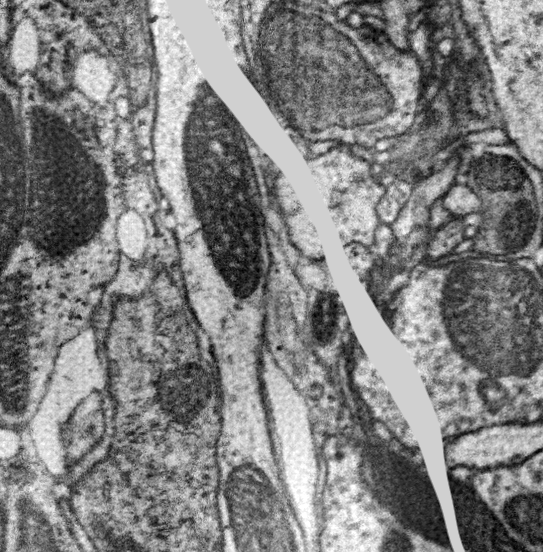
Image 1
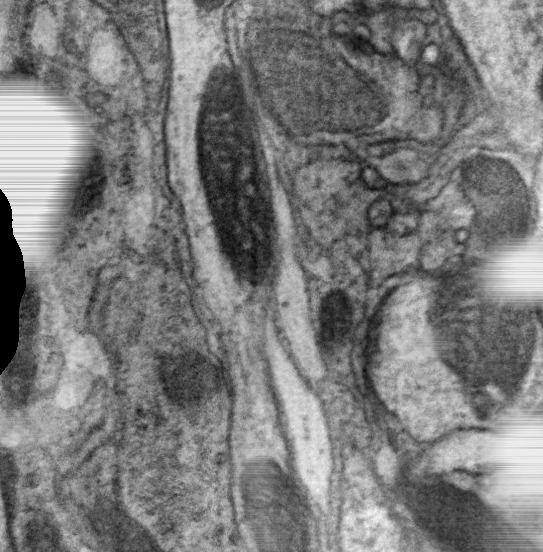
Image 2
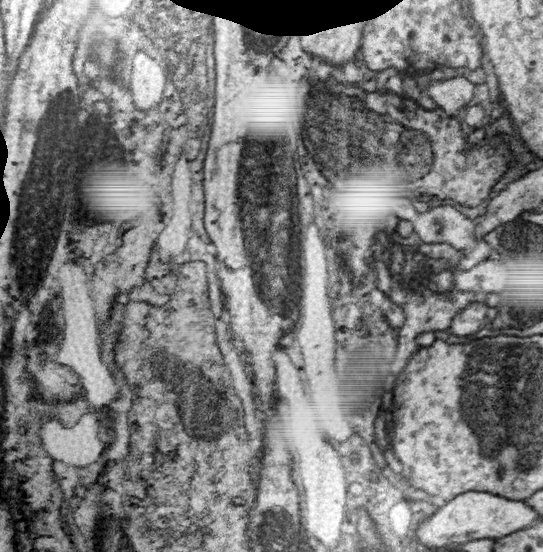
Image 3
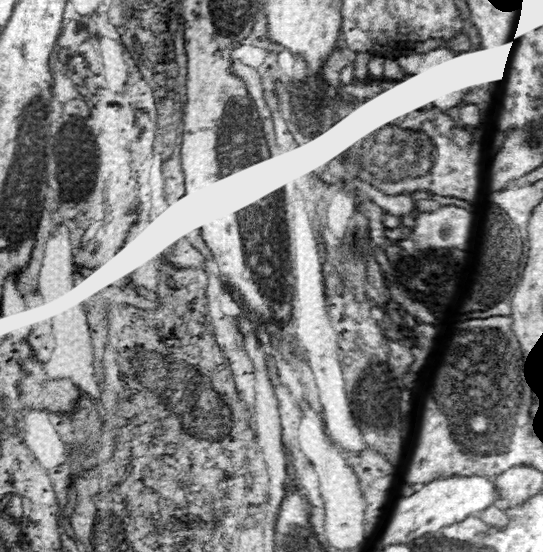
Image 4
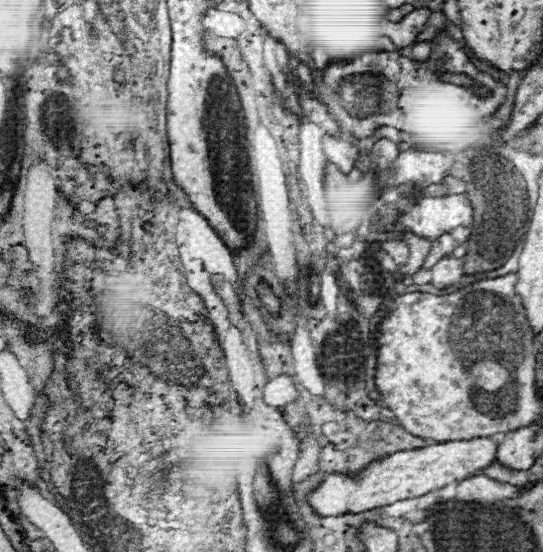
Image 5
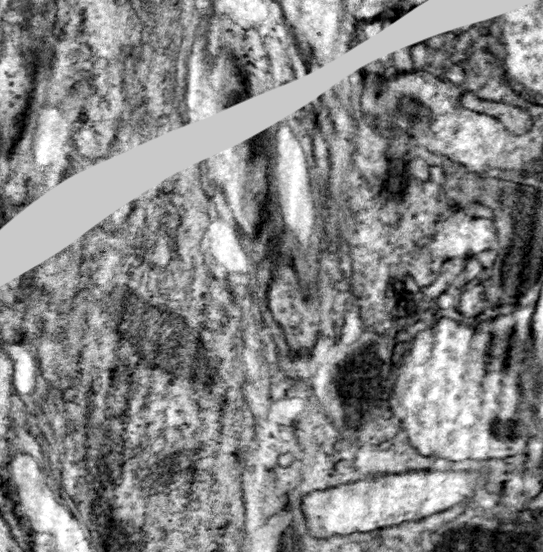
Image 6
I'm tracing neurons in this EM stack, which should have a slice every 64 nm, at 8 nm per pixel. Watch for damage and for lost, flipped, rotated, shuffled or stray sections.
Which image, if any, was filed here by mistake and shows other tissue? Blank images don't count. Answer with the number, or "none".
none

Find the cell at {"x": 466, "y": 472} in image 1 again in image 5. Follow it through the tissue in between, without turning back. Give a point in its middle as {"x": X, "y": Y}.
{"x": 480, "y": 488}

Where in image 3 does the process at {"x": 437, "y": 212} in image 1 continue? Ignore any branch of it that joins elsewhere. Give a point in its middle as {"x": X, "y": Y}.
{"x": 424, "y": 312}

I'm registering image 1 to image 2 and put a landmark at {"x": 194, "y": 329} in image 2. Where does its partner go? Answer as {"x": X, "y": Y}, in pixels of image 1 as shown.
{"x": 186, "y": 333}

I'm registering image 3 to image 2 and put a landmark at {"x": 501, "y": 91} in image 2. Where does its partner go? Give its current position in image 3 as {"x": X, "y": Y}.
{"x": 542, "y": 158}

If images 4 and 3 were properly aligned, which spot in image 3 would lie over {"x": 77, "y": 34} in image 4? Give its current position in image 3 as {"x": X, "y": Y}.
{"x": 108, "y": 34}

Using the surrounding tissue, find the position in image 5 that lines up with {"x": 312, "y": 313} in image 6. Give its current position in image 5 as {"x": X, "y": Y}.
{"x": 290, "y": 296}

